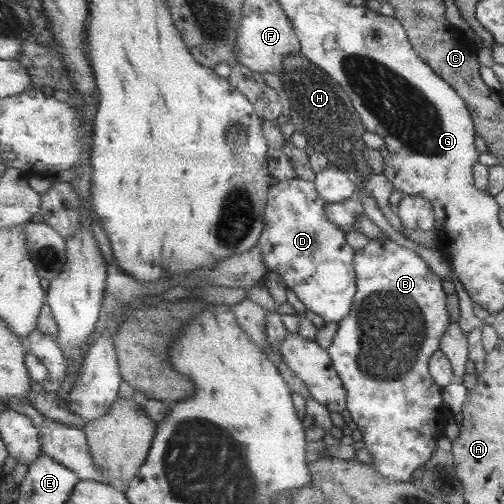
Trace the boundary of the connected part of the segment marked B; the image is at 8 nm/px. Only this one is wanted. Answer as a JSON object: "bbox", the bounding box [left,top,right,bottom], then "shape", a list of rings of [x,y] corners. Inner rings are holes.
{"bbox":[328,239,453,482],"shape":[[[370,239],[354,258],[358,292],[352,311],[339,323],[333,344],[328,348],[334,367],[346,385],[348,407],[372,457],[372,465],[387,480],[407,482],[413,472],[426,465],[439,446],[453,412],[444,403],[444,387],[439,386],[430,371],[431,357],[440,350],[442,336],[450,326],[447,294],[441,278],[411,248],[390,239]]]}

